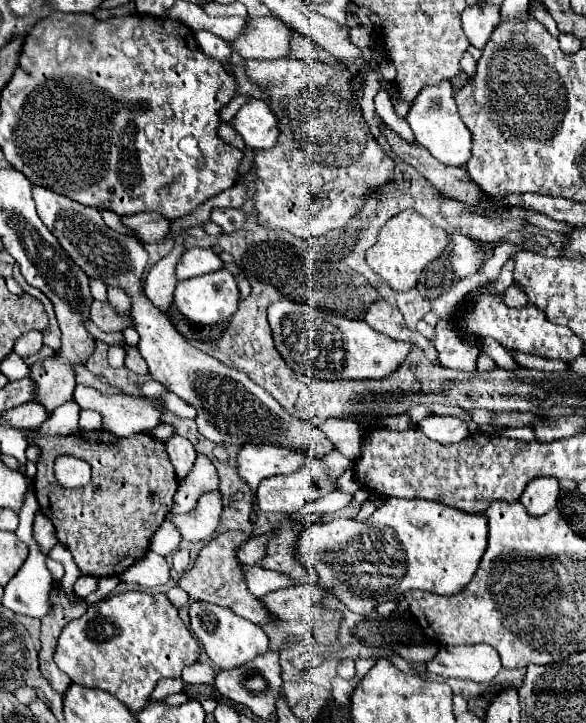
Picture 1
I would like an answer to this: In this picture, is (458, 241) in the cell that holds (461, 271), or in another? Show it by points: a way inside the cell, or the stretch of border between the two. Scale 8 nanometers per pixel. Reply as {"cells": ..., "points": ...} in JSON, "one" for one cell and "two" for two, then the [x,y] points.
{"cells":"one","points":[[462,270]]}

